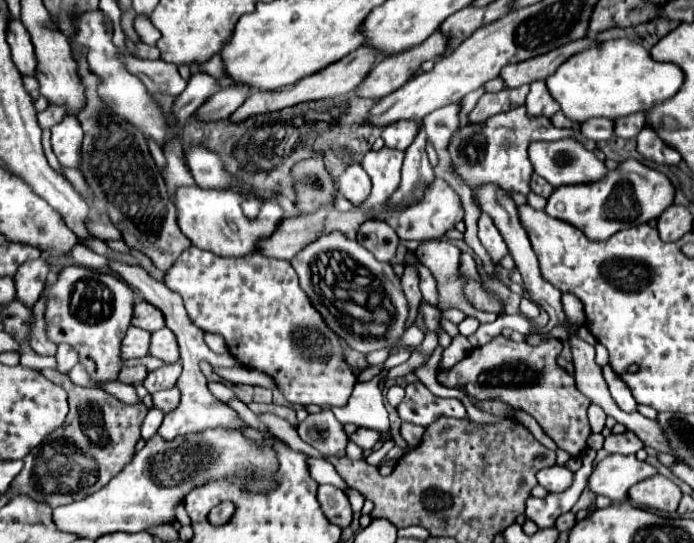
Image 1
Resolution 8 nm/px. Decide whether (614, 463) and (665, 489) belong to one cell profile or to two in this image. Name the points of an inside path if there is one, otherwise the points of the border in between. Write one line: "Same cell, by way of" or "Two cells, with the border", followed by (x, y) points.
Two cells, with the border (628, 499), (627, 492), (631, 489), (631, 486), (642, 482), (645, 478), (652, 478), (658, 473)

